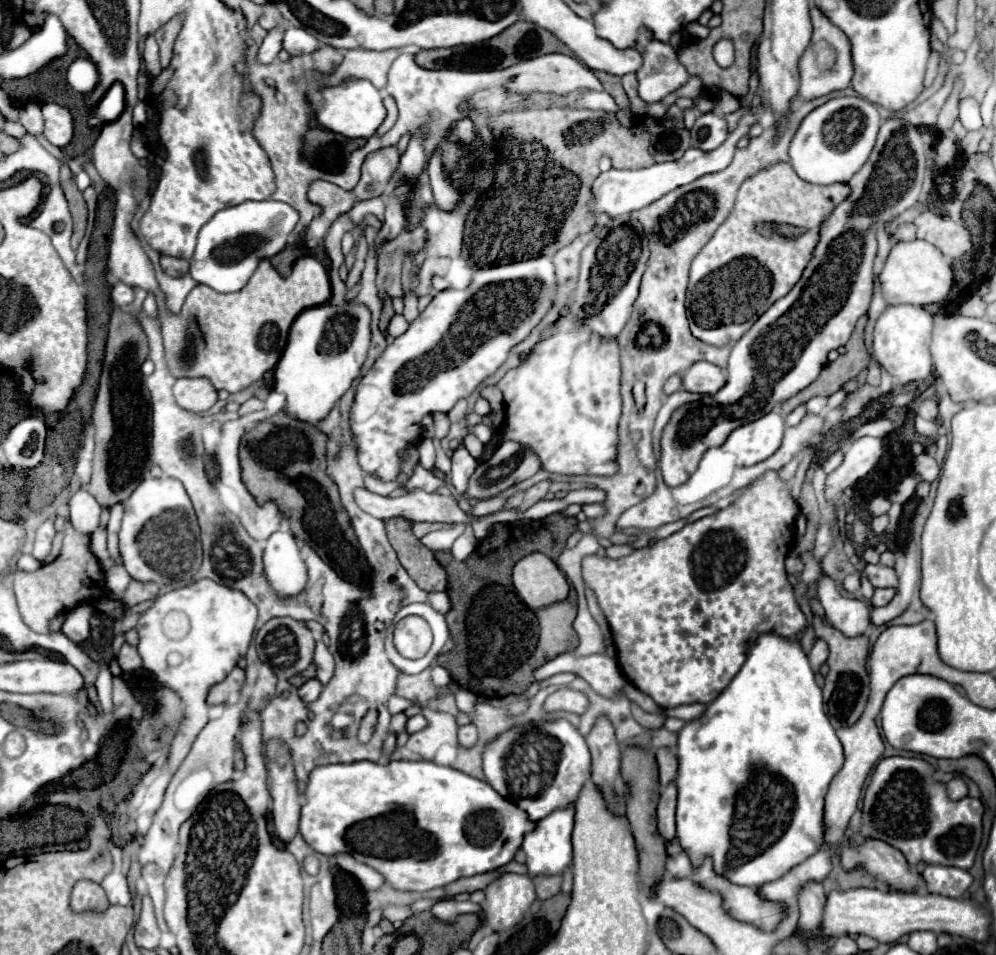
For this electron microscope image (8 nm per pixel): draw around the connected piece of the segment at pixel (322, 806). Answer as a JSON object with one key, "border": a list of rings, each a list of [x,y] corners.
{"border":[[[427,760],[319,766],[309,776],[305,798],[307,802],[301,808],[299,820],[299,832],[305,842],[325,856],[335,856],[337,852],[351,854],[359,862],[381,872],[397,890],[425,892],[465,876],[497,870],[513,860],[523,842],[523,834],[533,830],[535,824],[515,804],[497,796],[487,782]]]}

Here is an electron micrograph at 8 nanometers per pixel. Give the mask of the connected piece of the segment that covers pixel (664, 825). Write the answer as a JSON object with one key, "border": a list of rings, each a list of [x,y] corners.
{"border":[[[671,782],[663,790],[657,806],[657,828],[665,844],[669,844],[675,838],[675,800],[677,800],[677,788]]]}

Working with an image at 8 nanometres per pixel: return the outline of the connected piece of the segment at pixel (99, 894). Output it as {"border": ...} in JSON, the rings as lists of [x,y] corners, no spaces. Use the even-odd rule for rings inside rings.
{"border":[[[81,880],[73,888],[71,906],[73,906],[75,912],[83,912],[83,910],[105,910],[109,906],[109,902],[107,902],[105,890],[99,884]]]}

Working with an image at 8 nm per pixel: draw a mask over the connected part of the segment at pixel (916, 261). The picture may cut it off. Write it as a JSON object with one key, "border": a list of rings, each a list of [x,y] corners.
{"border":[[[925,240],[899,242],[891,248],[891,254],[879,274],[881,288],[887,304],[913,304],[927,306],[943,302],[953,286],[953,266],[945,260],[941,250]]]}

